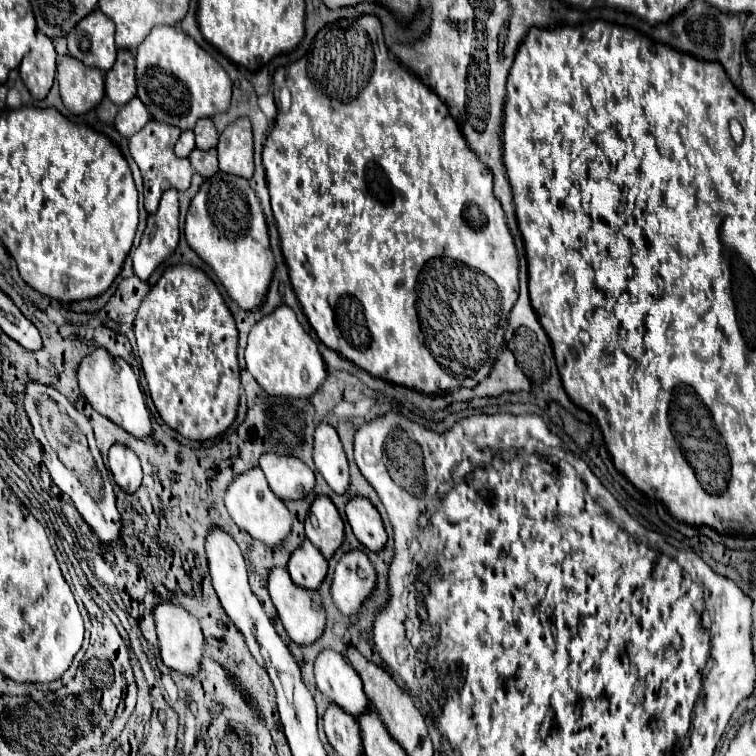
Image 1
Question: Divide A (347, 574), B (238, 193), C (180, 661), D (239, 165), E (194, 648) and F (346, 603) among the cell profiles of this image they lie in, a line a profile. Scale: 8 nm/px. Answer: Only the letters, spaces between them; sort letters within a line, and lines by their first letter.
A F
B
C E
D

